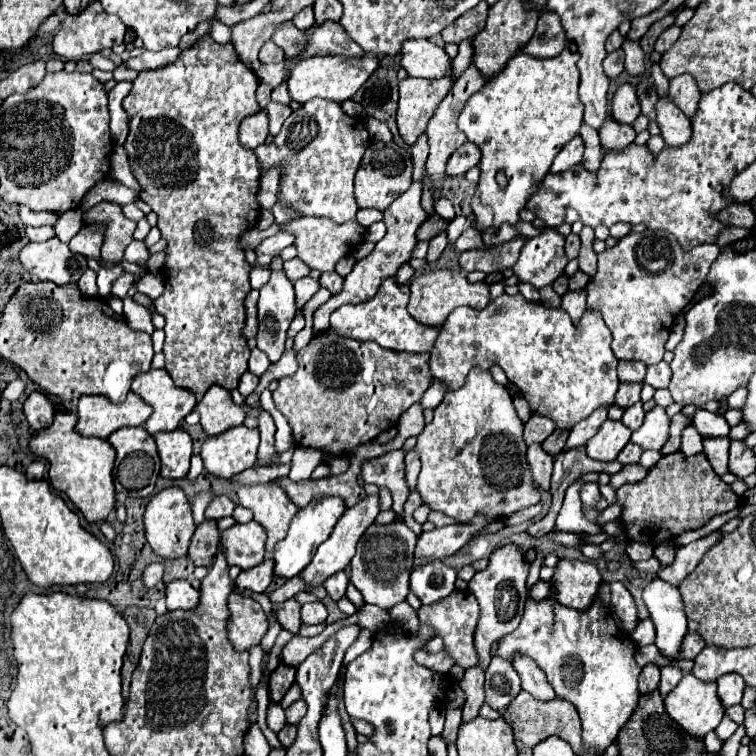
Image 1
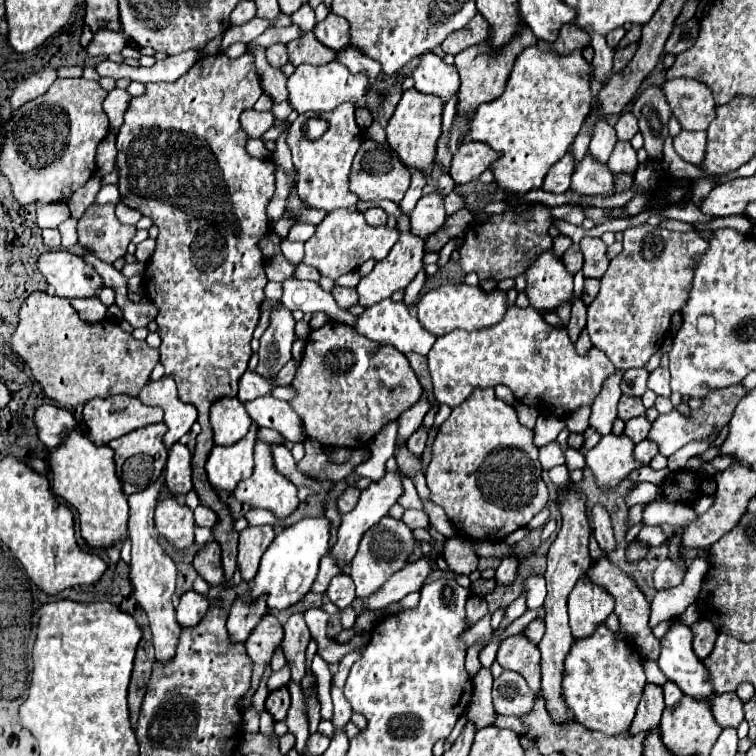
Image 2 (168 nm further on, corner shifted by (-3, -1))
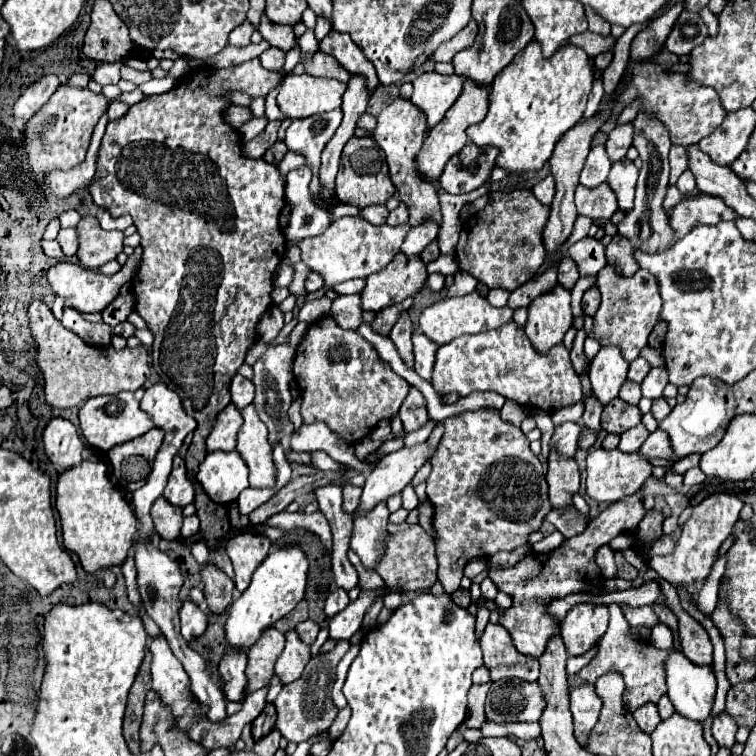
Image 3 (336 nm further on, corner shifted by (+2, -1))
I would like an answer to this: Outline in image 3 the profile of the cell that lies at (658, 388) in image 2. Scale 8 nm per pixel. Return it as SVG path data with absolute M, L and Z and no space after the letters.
M655 367L651 369L643 383L641 383L641 391L643 391L643 397L647 399L659 399L663 395L663 389L667 385L667 371L665 367Z

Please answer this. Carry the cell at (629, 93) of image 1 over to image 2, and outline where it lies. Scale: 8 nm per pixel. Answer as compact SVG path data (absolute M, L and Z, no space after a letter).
M632 113L620 115L620 119L616 123L616 133L618 133L618 141L630 141L638 133L636 117Z

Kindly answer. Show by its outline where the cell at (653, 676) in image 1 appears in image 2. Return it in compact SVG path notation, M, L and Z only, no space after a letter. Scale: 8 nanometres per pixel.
M646 685L644 695L640 699L636 717L630 725L630 733L640 733L640 731L652 731L660 725L660 717L664 711L664 697L662 689L656 685Z

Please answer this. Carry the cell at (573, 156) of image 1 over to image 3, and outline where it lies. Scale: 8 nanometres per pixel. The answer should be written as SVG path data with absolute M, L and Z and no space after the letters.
M549 173L545 179L541 179L541 181L533 187L533 193L535 193L535 197L537 197L541 203L551 205L553 195L555 195L555 179L553 179L553 175Z

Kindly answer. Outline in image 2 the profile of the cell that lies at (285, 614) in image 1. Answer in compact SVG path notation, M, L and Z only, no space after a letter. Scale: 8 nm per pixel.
M294 613L288 623L284 625L284 641L282 641L282 651L284 657L290 665L292 681L300 683L302 677L306 675L306 647L310 643L310 631L306 627L304 615Z

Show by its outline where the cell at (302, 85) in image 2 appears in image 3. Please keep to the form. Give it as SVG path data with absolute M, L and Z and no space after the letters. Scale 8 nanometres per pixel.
M285 75L277 97L279 109L289 119L311 117L341 107L347 85L337 79L313 75Z

